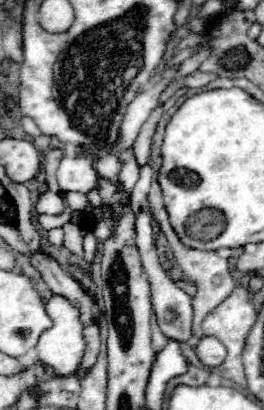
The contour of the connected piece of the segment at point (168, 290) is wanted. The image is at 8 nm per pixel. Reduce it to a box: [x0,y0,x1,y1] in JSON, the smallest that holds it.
[136,212,192,342]

